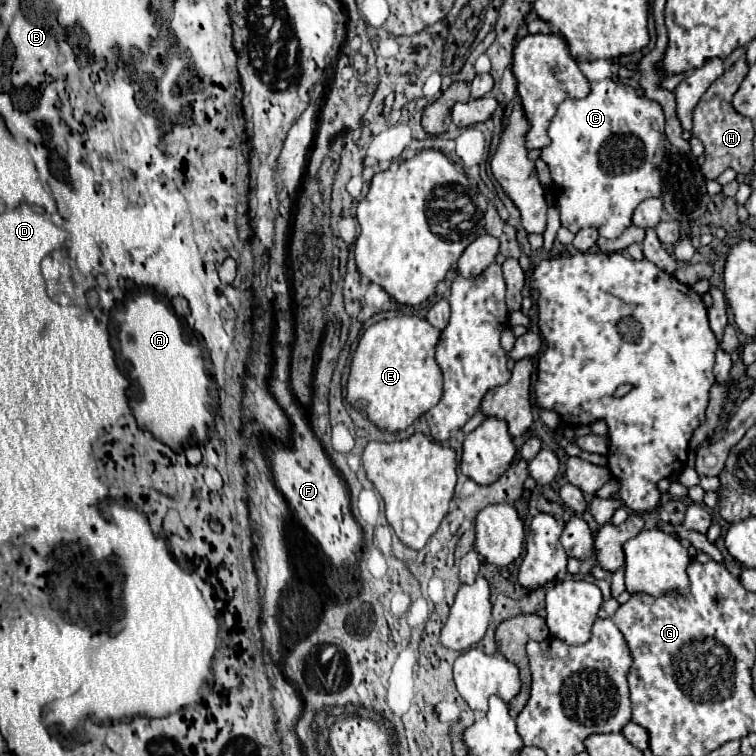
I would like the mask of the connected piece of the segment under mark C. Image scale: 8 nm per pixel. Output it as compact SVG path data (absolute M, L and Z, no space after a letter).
M611 79L591 83L591 93L583 99L565 99L549 125L551 145L541 149L557 187L563 227L571 233L595 227L601 237L617 239L631 225L635 207L647 197L661 195L657 163L671 147L663 129L659 103Z

